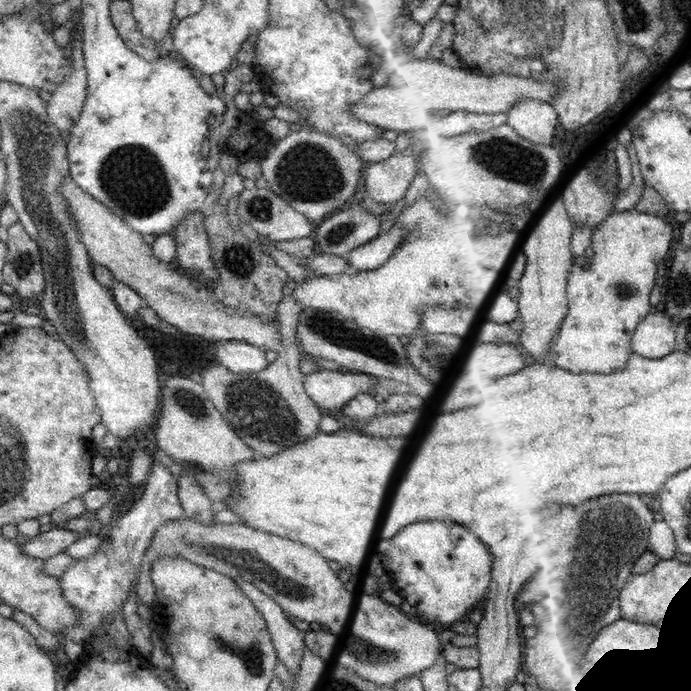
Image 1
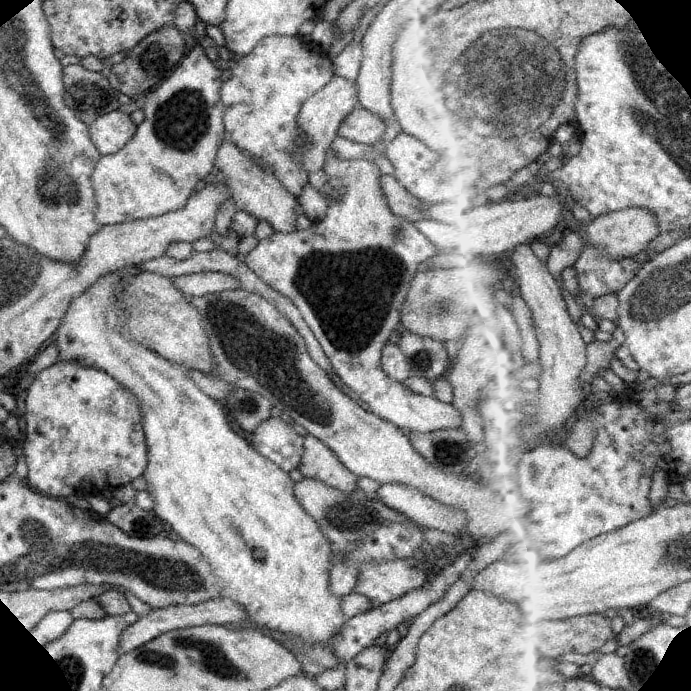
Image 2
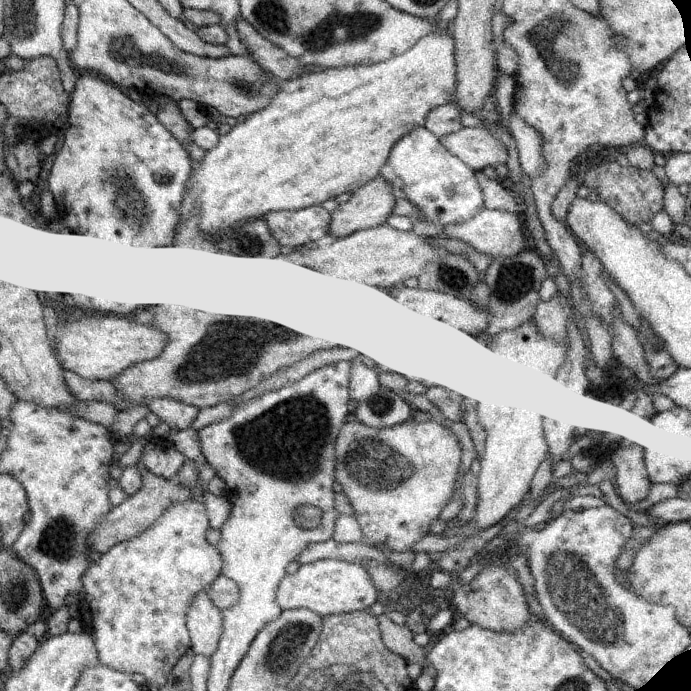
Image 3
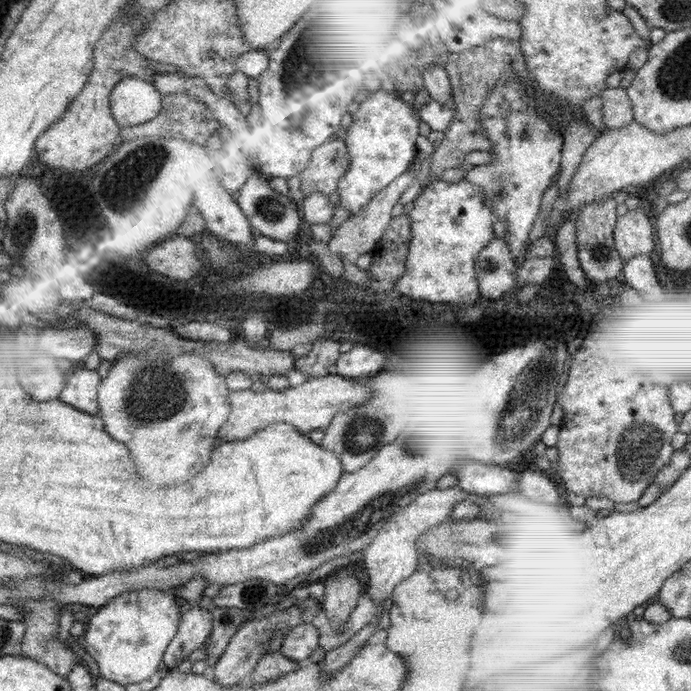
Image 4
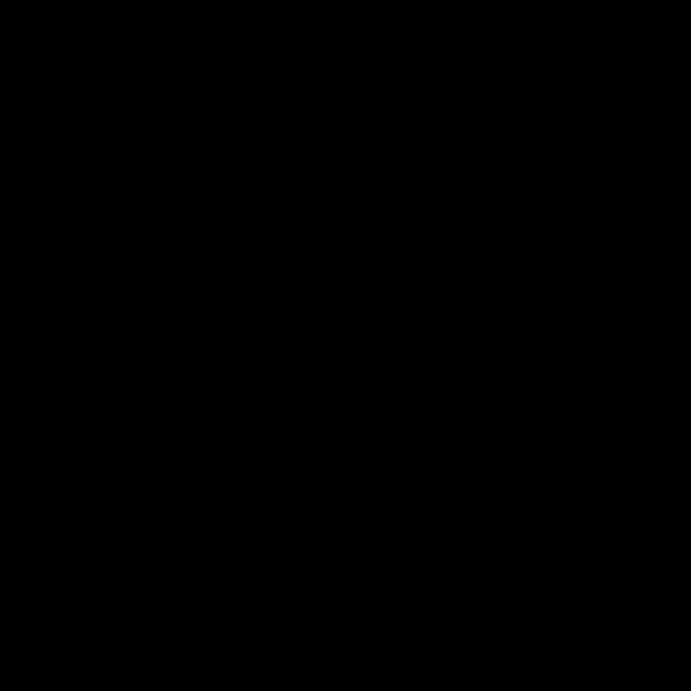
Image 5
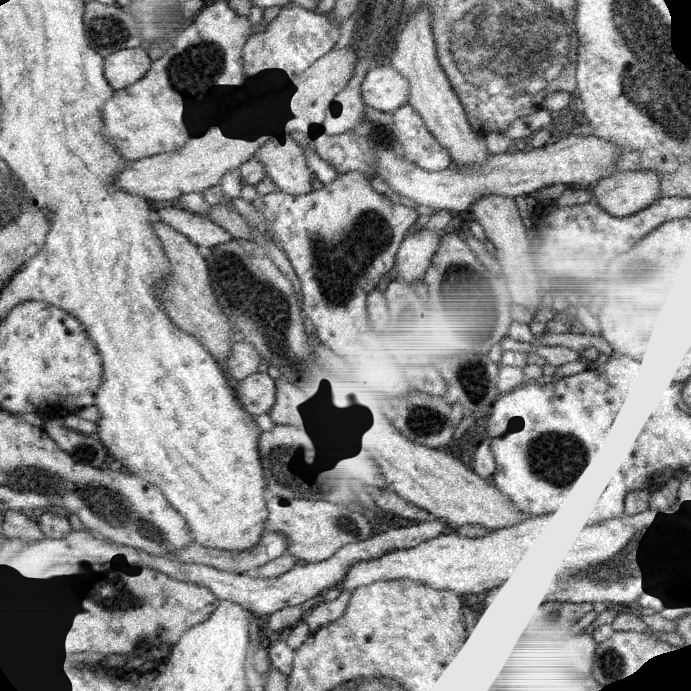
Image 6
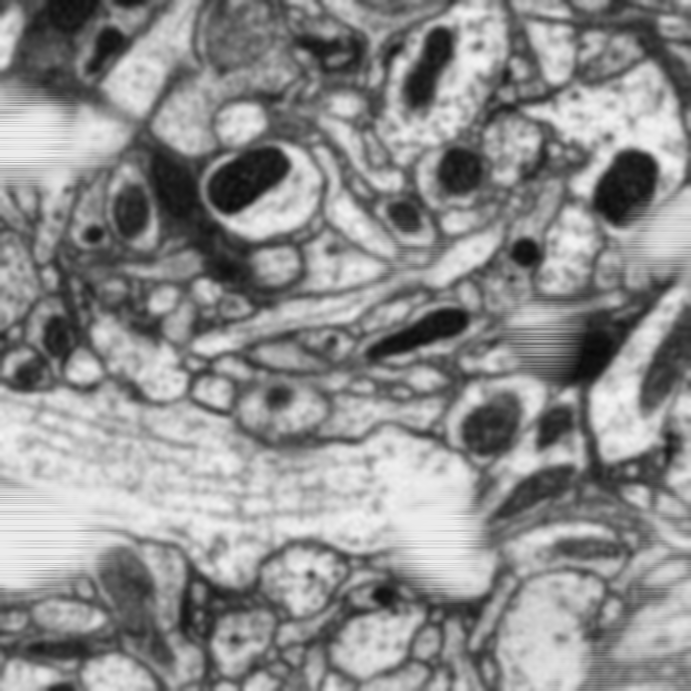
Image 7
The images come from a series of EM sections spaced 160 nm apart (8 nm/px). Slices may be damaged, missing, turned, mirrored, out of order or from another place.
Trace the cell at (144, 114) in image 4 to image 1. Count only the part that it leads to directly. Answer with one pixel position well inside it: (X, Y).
(535, 121)

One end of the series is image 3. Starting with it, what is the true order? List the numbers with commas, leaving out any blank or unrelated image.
3, 2, 6, 1, 7, 4

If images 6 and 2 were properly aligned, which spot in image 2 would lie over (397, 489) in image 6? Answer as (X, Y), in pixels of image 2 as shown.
(438, 517)

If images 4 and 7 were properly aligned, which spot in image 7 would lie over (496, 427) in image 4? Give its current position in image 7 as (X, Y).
(616, 435)

